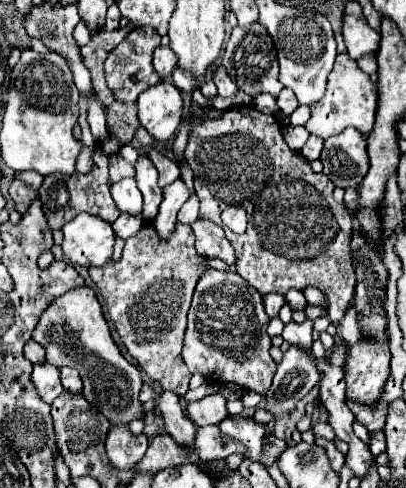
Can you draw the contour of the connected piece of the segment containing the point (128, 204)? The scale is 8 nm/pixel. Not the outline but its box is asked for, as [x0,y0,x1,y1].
[111,177,143,215]

